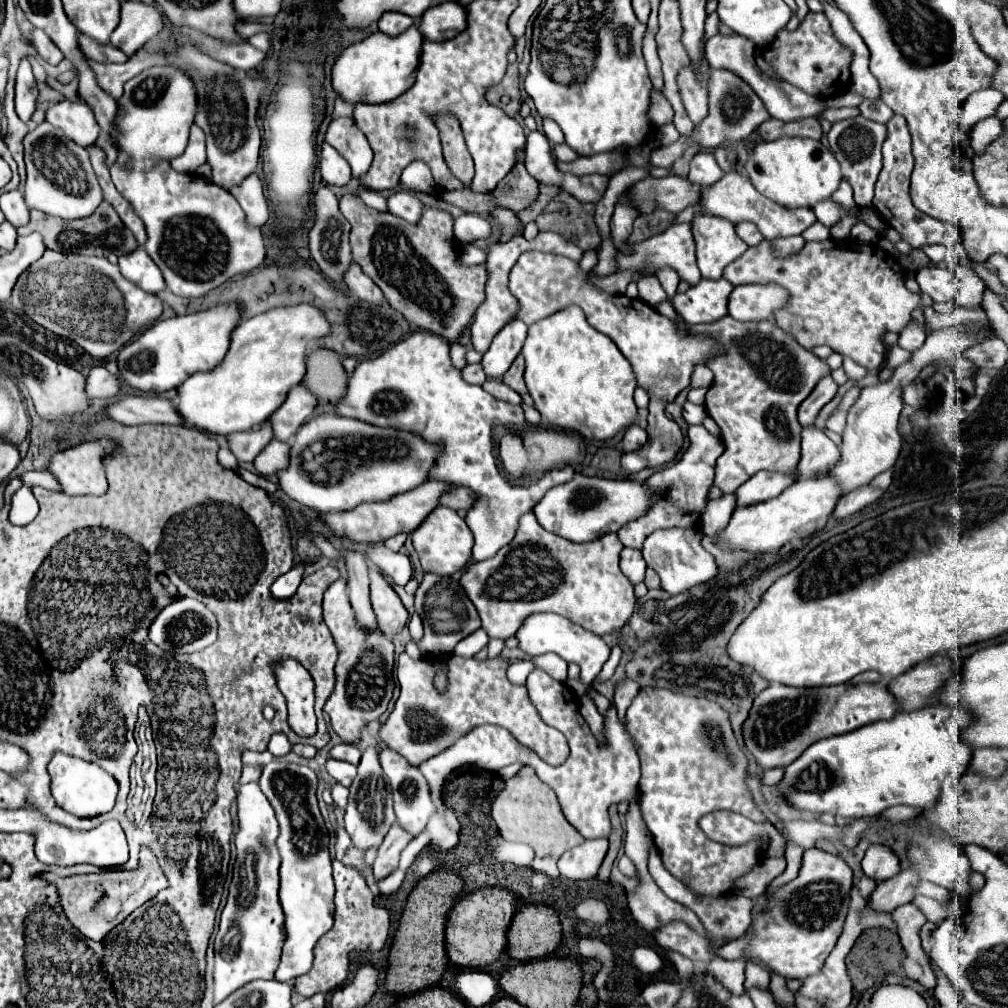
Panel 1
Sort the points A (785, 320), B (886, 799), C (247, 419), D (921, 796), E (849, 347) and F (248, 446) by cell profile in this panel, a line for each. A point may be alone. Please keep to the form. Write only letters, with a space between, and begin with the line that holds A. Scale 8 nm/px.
A E
B D
C
F

